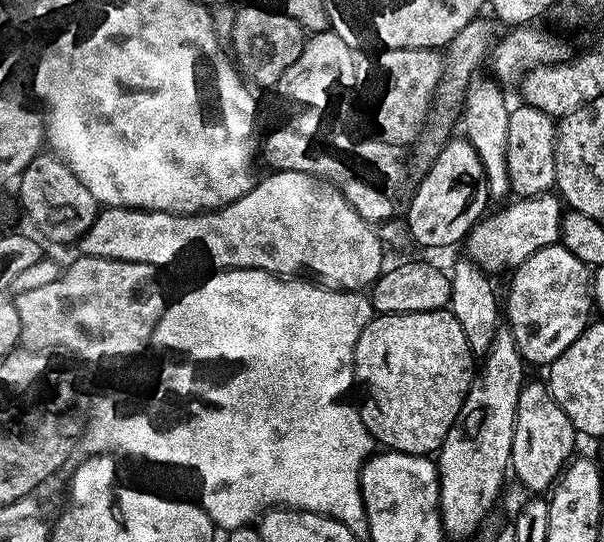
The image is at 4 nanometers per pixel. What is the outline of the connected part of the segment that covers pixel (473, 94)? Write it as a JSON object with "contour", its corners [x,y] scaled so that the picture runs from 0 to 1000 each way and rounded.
{"contour":[[[808,142],[801,153],[793,151],[781,151],[780,162],[773,166],[773,185],[767,190],[763,242],[767,234],[765,247],[790,275],[790,290],[806,328],[806,358],[820,369],[833,358],[838,362],[846,351],[839,317],[839,262],[848,199],[839,197],[839,183],[833,177],[834,162],[818,144]]]}

